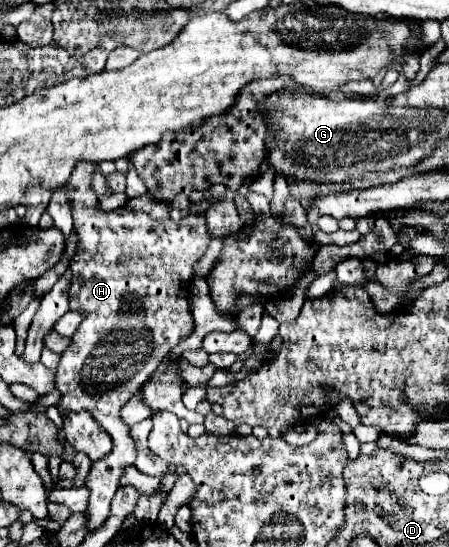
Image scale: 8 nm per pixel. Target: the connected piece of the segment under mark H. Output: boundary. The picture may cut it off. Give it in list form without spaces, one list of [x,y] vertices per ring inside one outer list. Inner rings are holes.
[[[82,162],[82,166],[74,170],[74,178],[70,178],[68,182],[74,230],[80,238],[78,252],[70,262],[70,268],[74,272],[70,288],[70,310],[84,314],[86,320],[82,322],[80,332],[76,332],[76,336],[72,338],[72,344],[62,354],[56,370],[56,388],[62,392],[58,408],[62,412],[90,410],[96,422],[112,436],[112,452],[96,460],[86,478],[86,488],[90,490],[90,506],[86,510],[88,530],[96,530],[98,526],[102,526],[102,522],[106,522],[106,514],[110,514],[110,500],[120,486],[120,478],[128,466],[134,466],[136,460],[136,444],[130,436],[130,426],[122,422],[120,408],[142,388],[142,382],[146,382],[146,378],[158,368],[162,358],[178,344],[178,340],[194,330],[194,318],[188,304],[188,284],[194,278],[194,264],[204,256],[210,242],[208,222],[202,214],[184,216],[180,222],[156,222],[142,212],[130,212],[124,208],[104,212],[98,206],[96,192],[90,190],[94,168],[96,166],[86,166],[86,162]],[[140,314],[156,314],[156,326],[148,324]]]

